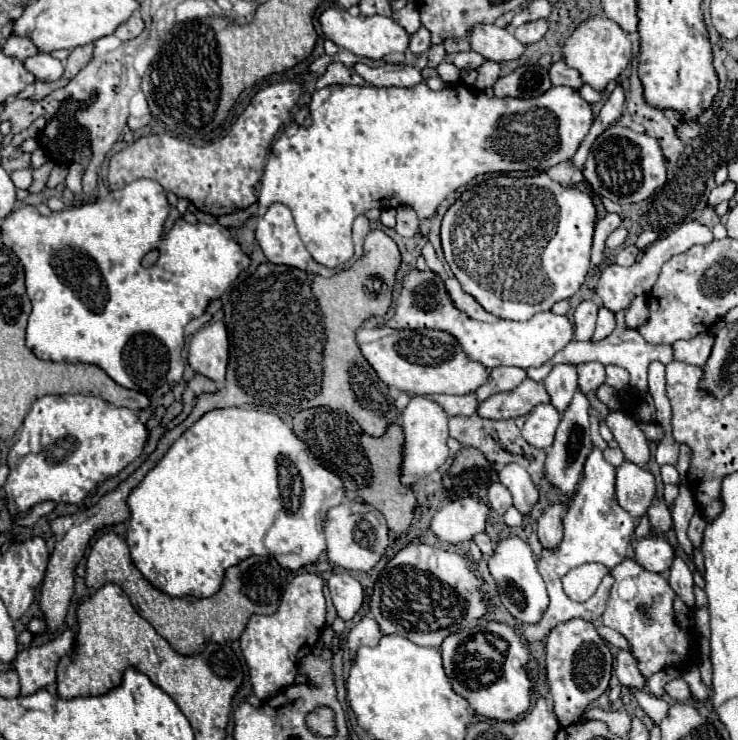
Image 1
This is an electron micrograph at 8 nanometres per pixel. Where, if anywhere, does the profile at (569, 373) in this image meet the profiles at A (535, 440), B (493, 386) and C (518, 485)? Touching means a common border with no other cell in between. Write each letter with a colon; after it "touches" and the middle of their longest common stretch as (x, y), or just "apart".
A: touches (555, 408)
B: apart
C: apart

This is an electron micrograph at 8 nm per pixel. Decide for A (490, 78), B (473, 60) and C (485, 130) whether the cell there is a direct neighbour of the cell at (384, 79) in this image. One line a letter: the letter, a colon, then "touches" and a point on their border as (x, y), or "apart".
A: apart
B: apart
C: touches (393, 86)

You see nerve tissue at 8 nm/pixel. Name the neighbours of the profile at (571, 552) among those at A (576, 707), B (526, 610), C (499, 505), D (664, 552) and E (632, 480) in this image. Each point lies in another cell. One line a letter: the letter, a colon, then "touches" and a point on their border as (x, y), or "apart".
A: touches (570, 620)
B: touches (546, 591)
C: apart
D: touches (630, 545)
E: touches (617, 499)

